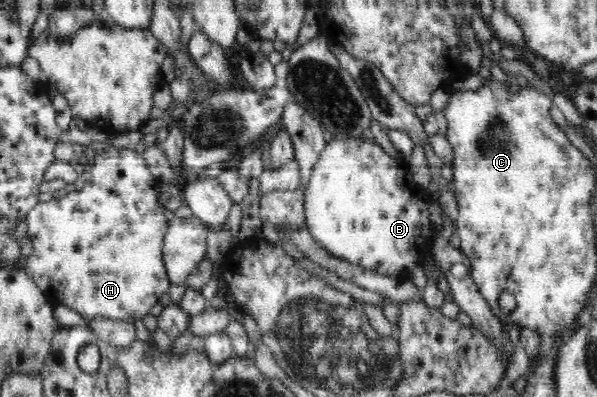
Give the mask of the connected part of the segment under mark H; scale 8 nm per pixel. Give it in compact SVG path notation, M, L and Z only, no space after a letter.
M104 146L98 148L95 163L87 167L86 171L78 177L74 185L76 189L68 192L63 199L56 200L51 198L47 201L42 200L36 203L36 206L31 211L28 211L24 221L27 223L27 235L28 239L32 241L33 251L27 257L26 266L23 268L23 271L30 275L30 278L46 294L46 297L53 306L62 304L70 309L74 309L86 321L104 317L106 319L110 318L110 320L116 319L134 323L135 319L143 319L154 303L158 302L158 298L162 293L168 293L171 284L162 255L162 242L170 222L164 216L163 200L158 199L156 196L155 190L160 185L159 180L155 179L154 175L150 172L140 150L117 149L113 146L107 148L107 146Z

